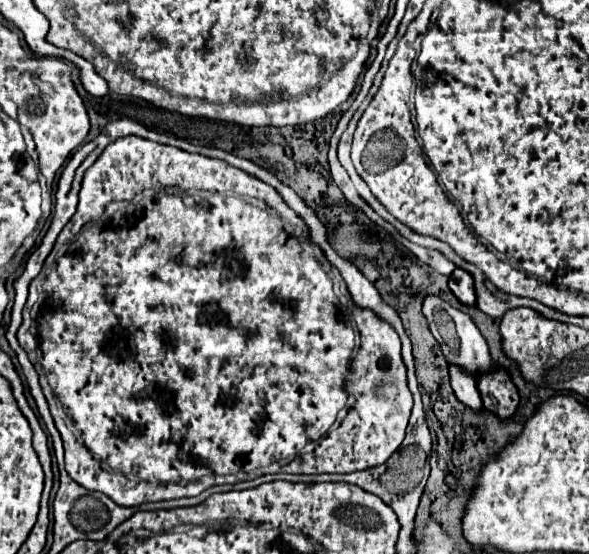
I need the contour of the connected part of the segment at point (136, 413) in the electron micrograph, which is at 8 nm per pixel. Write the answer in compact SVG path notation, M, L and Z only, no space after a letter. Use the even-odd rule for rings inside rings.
M123 137L123 139L119 139L119 141L113 141L113 143L109 143L107 147L105 147L105 151L101 153L101 157L85 171L85 177L83 177L83 183L81 183L81 193L79 193L79 205L77 205L77 213L75 213L75 217L73 217L73 221L79 221L79 223L93 223L93 221L97 221L95 225L91 225L91 227L87 227L87 229L83 229L81 233L79 233L79 237L77 237L77 241L67 249L67 253L63 255L63 257L59 257L57 259L57 263L55 263L55 267L53 267L53 271L47 275L47 279L45 279L45 283L43 283L43 293L41 293L41 299L39 299L39 315L37 315L37 336L31 331L31 321L25 317L25 321L23 321L23 325L19 327L17 332L17 339L20 344L24 344L24 349L26 351L35 351L35 343L39 341L39 347L37 349L41 349L41 353L39 353L39 363L35 363L34 367L39 374L39 381L45 397L47 397L47 402L49 406L51 405L51 415L53 415L53 419L55 419L56 428L59 431L63 446L64 446L64 459L65 459L65 469L67 469L67 473L71 475L71 479L75 479L79 485L83 485L85 489L91 489L91 491L103 491L107 497L111 497L117 505L123 505L123 507L137 507L137 505L141 505L141 503L147 502L158 502L165 501L171 499L179 499L183 497L193 497L193 495L197 495L195 491L205 491L205 489L209 489L209 487L213 487L213 485L223 485L223 483L231 483L234 484L235 481L244 481L255 479L257 476L265 475L265 474L273 474L278 473L278 466L272 466L271 463L275 463L275 461L291 461L291 459L295 459L297 455L301 455L301 453L305 453L305 447L307 445L311 445L311 443L319 442L319 439L329 431L329 427L335 423L335 419L337 419L337 413L345 407L345 403L347 403L348 397L353 396L355 403L351 405L351 409L349 409L349 413L347 413L347 417L343 419L343 423L335 429L335 431L331 431L331 433L327 433L327 437L323 437L321 439L321 443L313 449L313 453L309 453L305 459L307 459L307 463L303 465L303 469L301 471L305 471L305 473L351 473L351 471L363 471L363 469L371 469L371 467L377 467L377 465L383 465L389 457L391 457L391 453L395 453L397 449L399 449L399 445L401 445L401 441L403 441L403 437L405 437L405 429L407 429L407 421L409 421L409 415L411 415L411 407L413 407L413 397L411 397L411 391L409 391L409 387L407 387L407 369L405 369L405 365L403 365L403 359L401 359L401 341L399 341L399 337L397 337L397 333L391 329L391 325L389 323L385 323L385 321L379 321L377 319L377 315L373 313L373 311L369 311L369 309L357 309L357 307L351 298L349 299L348 305L344 307L344 311L351 312L353 314L353 319L355 319L355 323L357 323L357 329L361 329L361 349L357 351L357 357L351 358L351 353L353 353L353 337L355 337L355 333L353 333L353 329L349 327L349 323L347 323L347 319L343 319L343 315L339 313L339 307L337 307L337 297L335 297L335 293L333 293L333 283L331 283L331 279L327 277L327 273L321 269L321 265L311 257L311 255L307 255L303 249L301 249L301 245L297 243L297 239L295 237L291 237L287 231L285 231L285 223L281 221L279 218L288 219L287 221L293 225L302 224L302 219L295 213L295 211L291 211L287 205L285 205L285 201L281 199L281 195L277 195L277 191L275 189L269 189L269 185L267 183L263 183L263 181L259 181L259 179L255 179L255 177L251 177L251 175L247 175L245 171L241 171L241 169L235 169L235 167L231 167L231 165L227 165L225 161L219 161L219 159L209 159L209 157L203 157L203 155L195 155L195 153L187 153L187 151L181 151L181 149L177 149L177 147L167 147L167 145L161 145L161 143L153 143L153 141L147 141L147 139L141 139L141 137ZM115 201L125 201L127 205L129 205L129 201L133 207L129 209L123 209L123 211L119 211L119 213L115 213L109 221L99 221L101 219L101 215L105 213L105 209L107 209L107 205L109 203L115 203ZM199 349L205 349L205 353L201 353L201 361L197 361L197 357L199 357ZM69 417L71 417L71 421L73 421L73 425L75 425L75 429L79 431L79 435L81 435L81 439L83 439L82 443L74 437L71 433L71 421L69 421ZM173 459L179 459L181 463L183 463L183 467L179 467L179 465L173 465Z

